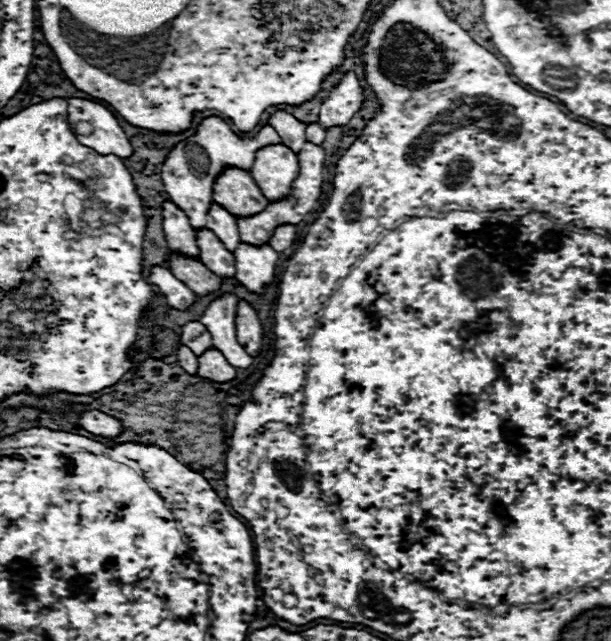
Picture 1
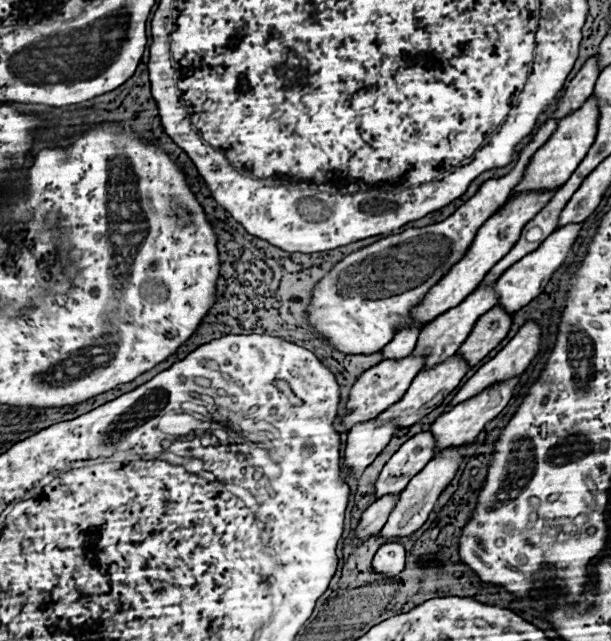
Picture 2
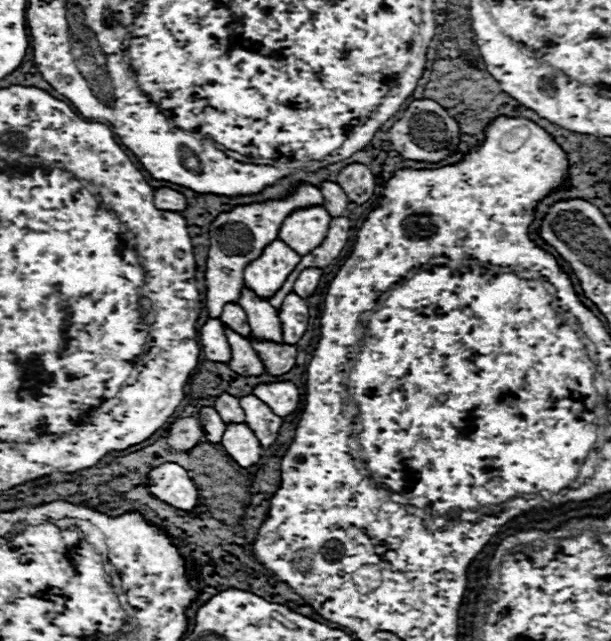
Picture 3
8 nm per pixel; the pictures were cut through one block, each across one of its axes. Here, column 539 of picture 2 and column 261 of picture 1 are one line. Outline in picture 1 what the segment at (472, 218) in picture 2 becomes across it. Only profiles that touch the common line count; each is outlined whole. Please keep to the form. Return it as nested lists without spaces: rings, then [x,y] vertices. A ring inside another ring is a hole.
[[[216,116],[204,118],[190,138],[182,140],[180,144],[176,144],[170,150],[170,154],[162,166],[164,188],[170,196],[170,200],[176,202],[176,206],[180,206],[184,210],[184,214],[188,214],[192,228],[196,228],[196,230],[206,228],[206,216],[208,216],[208,210],[212,204],[212,186],[214,186],[216,178],[224,172],[224,168],[236,166],[236,168],[250,172],[256,152],[264,146],[280,144],[280,142],[282,142],[280,136],[268,124],[254,138],[240,140],[224,120],[220,120]]]

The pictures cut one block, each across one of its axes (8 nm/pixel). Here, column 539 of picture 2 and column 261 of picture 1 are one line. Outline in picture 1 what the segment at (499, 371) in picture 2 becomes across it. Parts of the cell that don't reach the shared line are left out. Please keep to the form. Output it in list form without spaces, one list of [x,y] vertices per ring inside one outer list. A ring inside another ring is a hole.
[[[238,302],[236,336],[238,336],[238,342],[244,346],[244,350],[250,356],[260,354],[264,330],[262,330],[262,324],[260,324],[260,320],[256,316],[256,310],[252,306],[248,306],[246,302]]]

